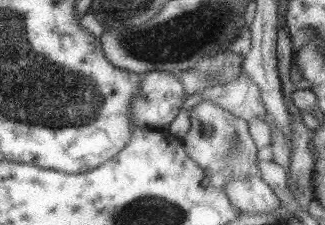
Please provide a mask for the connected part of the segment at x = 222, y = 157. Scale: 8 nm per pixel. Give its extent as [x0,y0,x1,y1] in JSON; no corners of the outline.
[181,101,257,190]

